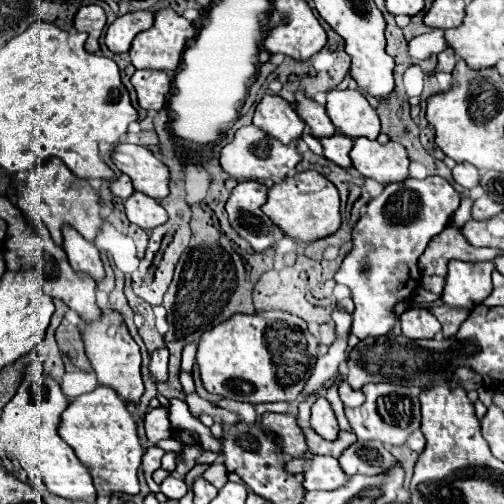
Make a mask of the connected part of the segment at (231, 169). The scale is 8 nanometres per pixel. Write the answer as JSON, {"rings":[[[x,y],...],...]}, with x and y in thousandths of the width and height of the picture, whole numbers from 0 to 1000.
{"rings":[[[484,250],[476,254],[464,274],[437,298],[437,329],[440,337],[472,357],[528,357],[528,353],[544,353],[544,357],[563,357],[567,345],[595,321],[595,306],[587,302],[587,286],[556,286],[552,278],[544,278],[540,270],[532,270],[528,262],[520,262],[508,250]]]}

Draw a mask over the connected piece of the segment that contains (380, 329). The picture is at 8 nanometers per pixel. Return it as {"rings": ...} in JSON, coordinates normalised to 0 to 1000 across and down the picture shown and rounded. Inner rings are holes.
{"rings":[[[873,349],[841,357],[806,353],[802,361],[774,361],[750,393],[730,401],[730,421],[706,440],[698,456],[702,492],[683,512],[663,556],[687,563],[698,579],[706,615],[698,623],[698,663],[714,675],[722,667],[762,667],[790,635],[782,607],[810,599],[833,563],[829,512],[849,488],[853,472],[873,464],[897,437],[913,405],[913,385]]]}

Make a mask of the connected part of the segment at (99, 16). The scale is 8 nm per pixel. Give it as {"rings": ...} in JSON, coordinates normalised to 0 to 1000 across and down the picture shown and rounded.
{"rings":[[[183,8],[183,12],[163,12],[151,32],[147,32],[147,56],[155,63],[171,63],[175,79],[171,79],[171,99],[183,107],[198,107],[198,71],[210,48],[210,28],[198,12]]]}

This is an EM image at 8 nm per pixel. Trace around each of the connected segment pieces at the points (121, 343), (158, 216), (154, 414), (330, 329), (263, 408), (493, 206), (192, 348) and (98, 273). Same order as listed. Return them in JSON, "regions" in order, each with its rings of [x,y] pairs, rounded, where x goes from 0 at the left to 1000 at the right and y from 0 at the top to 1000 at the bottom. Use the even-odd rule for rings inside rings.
{"regions":[[[[210,619],[206,631],[163,647],[163,671],[167,671],[171,702],[194,746],[194,762],[226,770],[250,802],[274,802],[286,782],[286,762],[282,762],[282,746],[278,746],[278,690],[266,679],[266,671],[254,663],[250,643],[222,619]],[[214,627],[222,627],[222,631],[214,631]],[[218,635],[226,635],[234,643],[230,663],[214,663]]],[[[266,381],[250,401],[246,401],[254,437],[286,456],[302,456],[333,437],[333,425],[317,409],[313,397],[298,389],[282,389],[278,381]]],[[[313,806],[313,810],[302,810],[298,817],[290,817],[286,849],[290,849],[290,865],[294,865],[298,881],[310,881],[321,869],[337,869],[341,849],[337,849],[337,833],[333,833],[333,813],[325,806]]],[[[661,637],[643,641],[635,645],[633,649],[635,661],[637,661],[637,671],[635,679],[647,687],[657,687],[667,675],[667,665],[663,663],[665,659],[665,643]]],[[[567,798],[508,802],[504,813],[512,817],[512,825],[520,825],[524,817],[571,817],[571,802]]],[[[952,389],[948,397],[940,397],[940,409],[937,409],[940,437],[968,437],[968,433],[984,429],[988,421],[996,421],[996,409],[984,405],[980,397],[972,397],[968,389]]],[[[373,683],[361,698],[361,734],[381,738],[385,726],[385,702],[389,702],[389,683]]],[[[127,448],[127,500],[147,540],[167,540],[190,560],[206,552],[206,524],[183,480],[171,480],[147,452]]]]}

